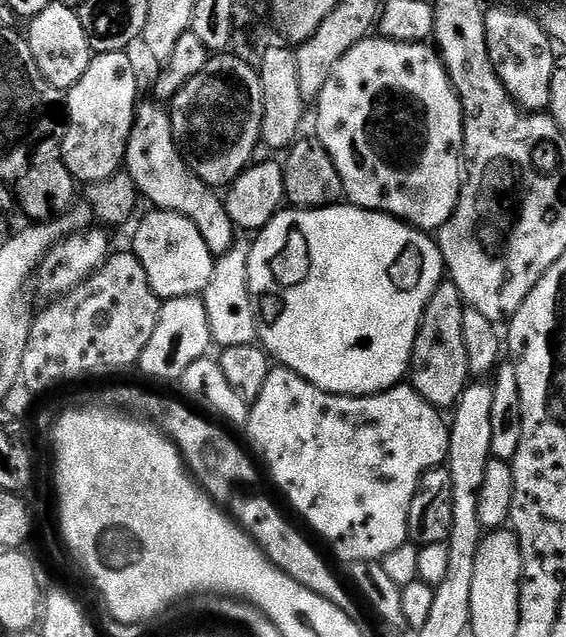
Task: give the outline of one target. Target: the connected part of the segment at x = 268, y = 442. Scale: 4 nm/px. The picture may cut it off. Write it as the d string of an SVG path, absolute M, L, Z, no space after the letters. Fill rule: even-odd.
M280 366L270 367L267 382L263 382L263 390L259 390L259 398L249 410L249 440L253 443L252 451L261 455L265 468L269 471L271 479L277 483L277 488L289 499L289 504L333 547L333 552L339 559L349 564L358 564L372 560L379 562L391 550L399 550L409 540L409 511L411 498L421 481L424 472L446 463L449 455L449 429L446 421L441 421L442 413L433 408L408 383L402 382L395 388L388 388L386 392L378 392L376 396L337 396L334 392L324 392L313 384L308 384L299 374L289 368Z

